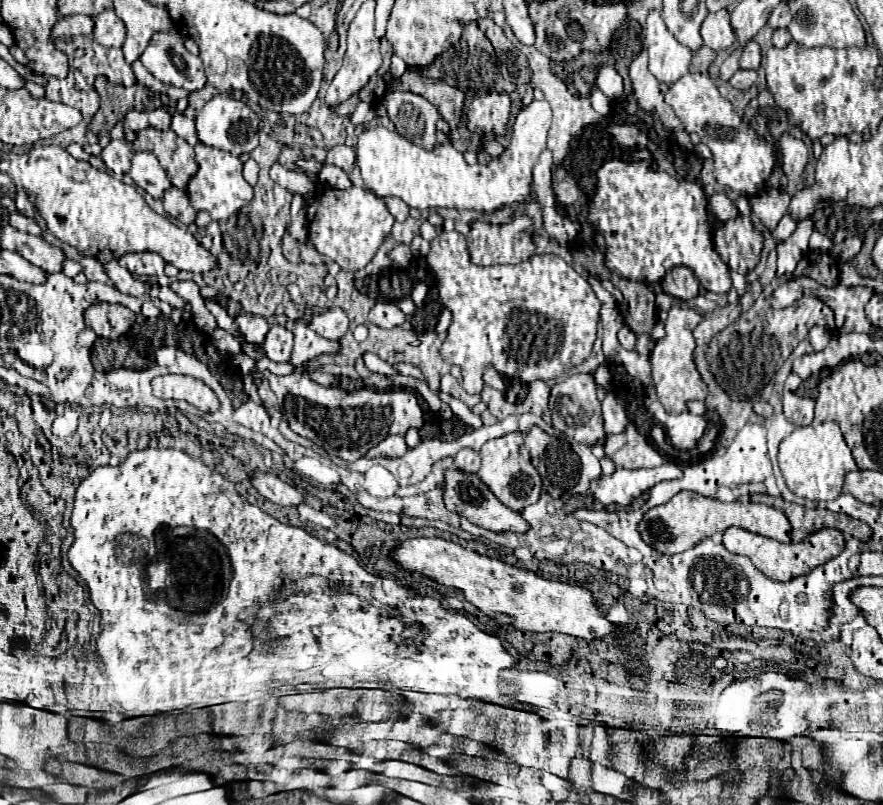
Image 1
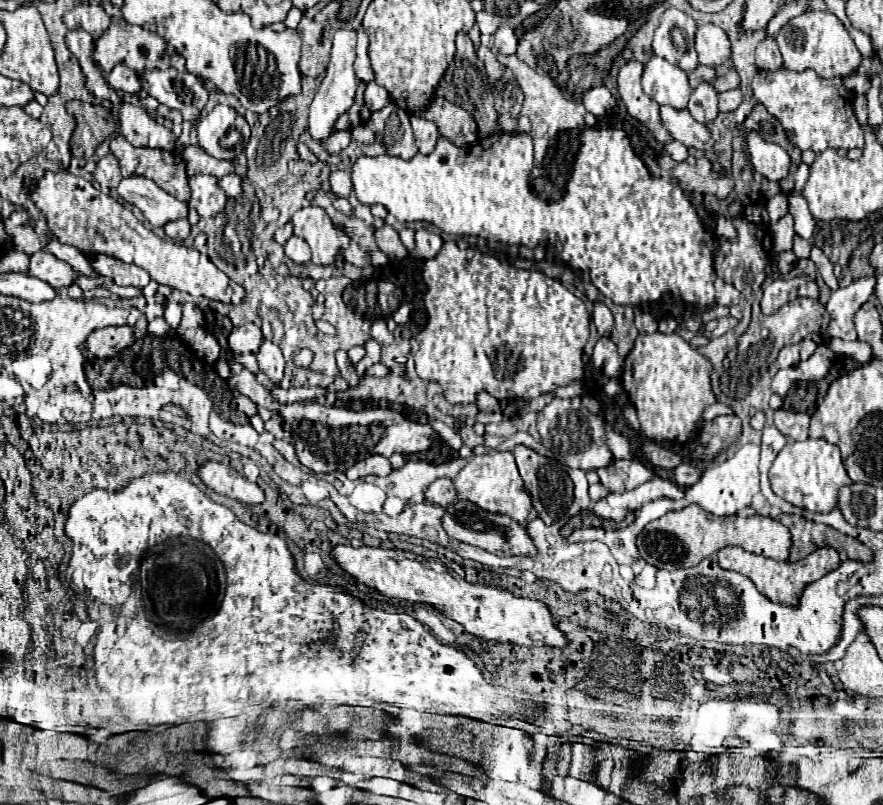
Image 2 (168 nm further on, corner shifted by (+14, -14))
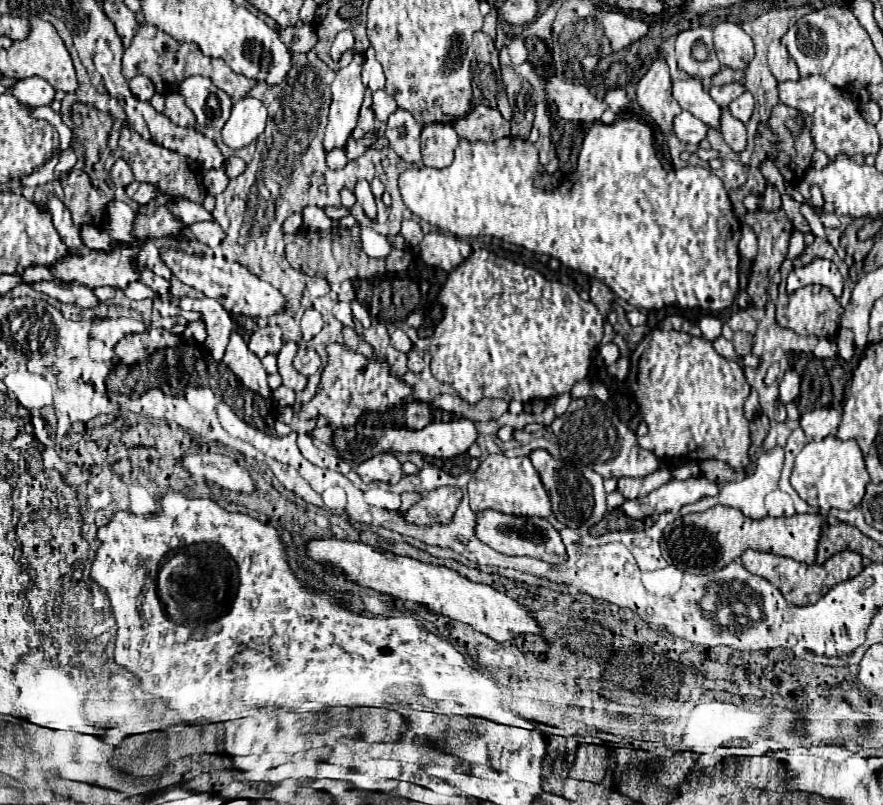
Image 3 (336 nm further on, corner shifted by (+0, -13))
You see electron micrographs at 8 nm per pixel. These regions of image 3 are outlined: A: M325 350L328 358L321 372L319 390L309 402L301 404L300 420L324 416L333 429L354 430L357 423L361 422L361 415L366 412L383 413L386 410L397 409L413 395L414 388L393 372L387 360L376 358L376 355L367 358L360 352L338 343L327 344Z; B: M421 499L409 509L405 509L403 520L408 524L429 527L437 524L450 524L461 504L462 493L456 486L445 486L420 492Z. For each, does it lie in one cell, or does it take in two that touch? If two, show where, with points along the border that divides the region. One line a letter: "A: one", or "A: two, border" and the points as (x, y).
A: one
B: one

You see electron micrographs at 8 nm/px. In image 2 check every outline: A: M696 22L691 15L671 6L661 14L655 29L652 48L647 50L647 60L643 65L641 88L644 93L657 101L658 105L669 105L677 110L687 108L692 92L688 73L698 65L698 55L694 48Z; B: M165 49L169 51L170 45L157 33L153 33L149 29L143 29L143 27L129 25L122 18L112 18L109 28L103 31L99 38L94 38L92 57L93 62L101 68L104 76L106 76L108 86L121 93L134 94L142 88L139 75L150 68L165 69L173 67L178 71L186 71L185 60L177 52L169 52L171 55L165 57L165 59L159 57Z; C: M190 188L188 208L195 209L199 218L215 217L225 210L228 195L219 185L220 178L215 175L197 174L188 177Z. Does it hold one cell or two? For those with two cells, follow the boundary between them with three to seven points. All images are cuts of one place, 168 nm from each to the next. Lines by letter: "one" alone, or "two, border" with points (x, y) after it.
A: two, border (651, 48), (656, 54), (672, 64), (676, 64), (687, 74)
B: two, border (138, 75), (122, 61), (119, 61), (106, 76)
C: one

